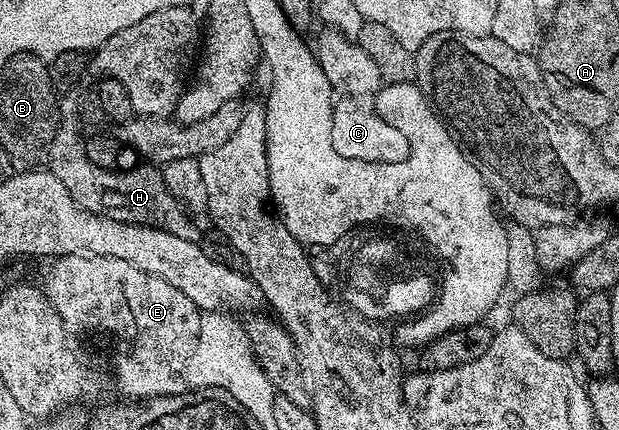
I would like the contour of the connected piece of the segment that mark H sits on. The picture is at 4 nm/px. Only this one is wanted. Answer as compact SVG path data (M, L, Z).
M76 109L60 115L57 131L49 145L47 168L67 188L77 204L92 214L101 214L111 220L134 222L140 226L154 226L171 232L171 236L183 236L183 240L198 241L199 227L193 221L185 205L170 192L165 175L156 165L141 164L135 170L104 170L89 158L87 141L81 135L83 123Z

